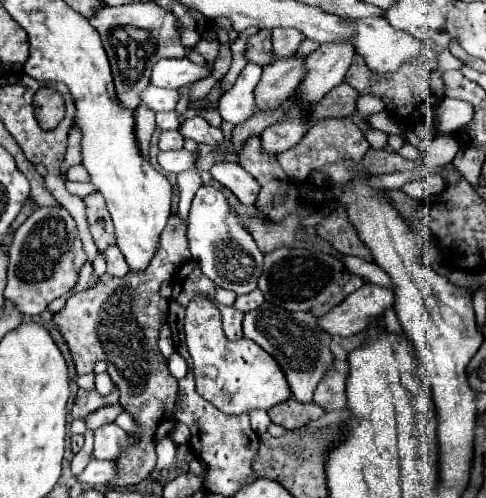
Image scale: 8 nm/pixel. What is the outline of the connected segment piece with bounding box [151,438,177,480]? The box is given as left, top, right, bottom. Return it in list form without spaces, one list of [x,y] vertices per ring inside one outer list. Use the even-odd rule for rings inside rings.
[[[161,438],[157,442],[157,450],[155,450],[157,452],[157,466],[151,472],[151,478],[153,480],[159,478],[159,472],[163,468],[173,468],[175,466],[175,450],[177,450],[177,446],[169,438]]]

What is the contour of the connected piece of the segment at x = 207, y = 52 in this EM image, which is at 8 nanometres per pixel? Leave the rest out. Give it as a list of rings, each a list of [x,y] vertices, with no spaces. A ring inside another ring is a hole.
[[[201,38],[199,44],[191,46],[191,50],[197,50],[201,56],[207,58],[207,62],[213,62],[218,55],[218,41],[205,40],[205,38]]]

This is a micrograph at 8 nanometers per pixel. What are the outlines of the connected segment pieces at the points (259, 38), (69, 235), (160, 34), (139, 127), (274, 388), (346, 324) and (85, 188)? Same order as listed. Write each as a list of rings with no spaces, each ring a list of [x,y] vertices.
[[[259,30],[255,36],[249,38],[249,50],[247,50],[247,58],[251,62],[257,62],[261,66],[265,66],[267,62],[271,62],[271,50],[273,50],[273,42],[271,42],[271,30]]]
[[[61,206],[37,208],[15,232],[13,246],[9,248],[9,270],[3,296],[13,302],[19,312],[39,316],[55,298],[67,294],[75,286],[79,268],[85,260],[87,256],[77,238],[73,216]]]
[[[135,2],[115,8],[97,8],[89,18],[89,24],[101,34],[103,48],[109,56],[113,80],[121,106],[137,108],[139,92],[147,88],[151,68],[159,58],[183,58],[187,48],[179,42],[177,20],[171,12],[163,10],[155,2]]]
[[[137,108],[135,112],[135,130],[137,130],[137,140],[141,146],[141,152],[147,156],[149,154],[149,138],[155,130],[155,112],[147,108]]]
[[[197,296],[187,306],[185,316],[187,348],[193,358],[197,392],[227,414],[243,414],[253,408],[269,410],[289,398],[289,386],[277,362],[249,338],[229,340],[221,328],[221,314],[211,300]]]
[[[367,282],[363,288],[359,288],[353,294],[349,294],[339,306],[335,306],[325,316],[321,316],[319,318],[319,326],[323,330],[327,330],[331,336],[353,336],[353,334],[359,334],[363,328],[367,328],[369,318],[381,316],[385,312],[385,308],[389,308],[391,304],[393,304],[393,292],[391,290]]]
[[[67,182],[67,190],[69,190],[71,194],[75,194],[75,196],[85,198],[87,194],[95,192],[95,186],[91,186],[91,184],[81,184],[81,182]]]

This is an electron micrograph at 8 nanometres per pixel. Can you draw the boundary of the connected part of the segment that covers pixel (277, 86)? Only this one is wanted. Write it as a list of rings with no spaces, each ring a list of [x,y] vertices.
[[[293,54],[291,58],[281,58],[263,68],[263,76],[255,86],[255,100],[259,110],[269,110],[279,106],[305,78],[305,56]]]

